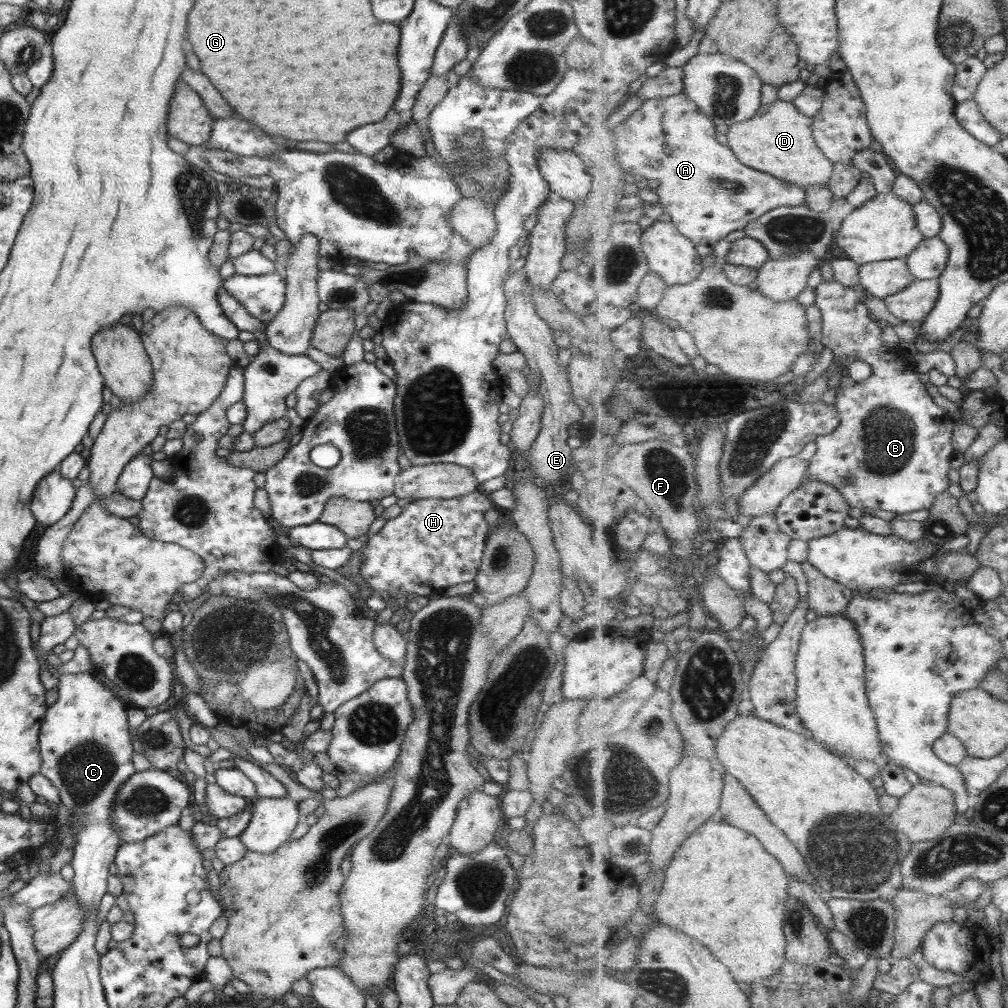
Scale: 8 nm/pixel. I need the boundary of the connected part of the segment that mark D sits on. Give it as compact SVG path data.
M777 98L771 104L762 105L759 113L749 121L733 123L729 126L727 146L732 148L737 159L755 170L765 171L777 179L784 179L786 182L805 188L805 190L808 187L824 186L833 177L835 166L817 146L816 136L812 128L813 122L813 117L802 114L792 102Z

